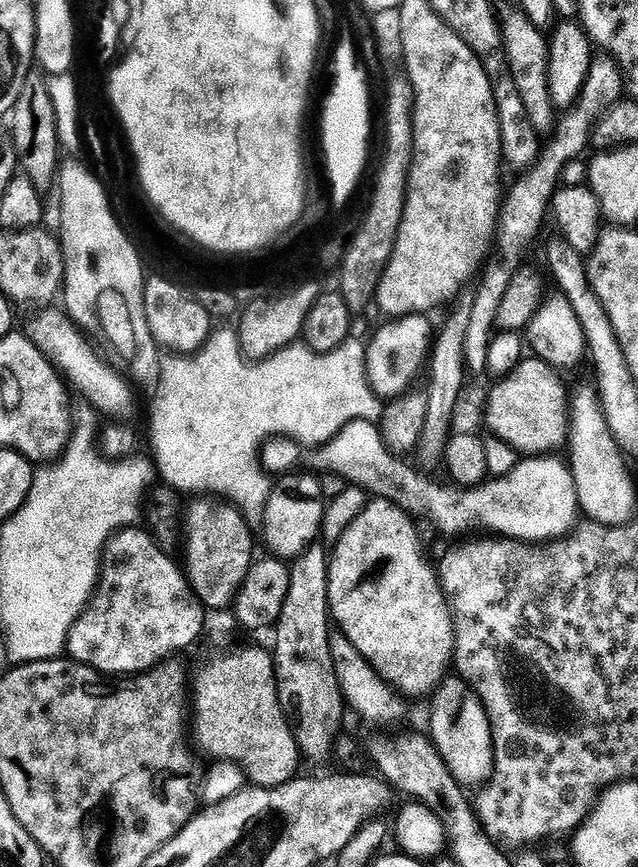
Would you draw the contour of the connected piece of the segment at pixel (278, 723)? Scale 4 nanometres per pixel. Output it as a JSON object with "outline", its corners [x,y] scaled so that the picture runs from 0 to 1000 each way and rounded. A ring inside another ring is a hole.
{"outline":[[[389,747],[384,752],[370,752],[365,757],[339,762],[315,777],[307,796],[313,800],[313,826],[320,829],[321,842],[326,843],[326,863],[334,867],[334,873],[375,880],[387,899],[404,909],[429,910],[466,894],[464,885],[473,881],[473,873],[459,836],[455,830],[451,835],[445,827],[447,818],[433,799],[433,768],[425,751]]]}

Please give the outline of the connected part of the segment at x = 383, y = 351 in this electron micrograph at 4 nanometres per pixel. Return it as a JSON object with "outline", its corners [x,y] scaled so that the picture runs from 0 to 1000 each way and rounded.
{"outline":[[[647,362],[602,371],[596,379],[583,388],[583,393],[574,397],[571,420],[575,424],[577,439],[583,451],[596,459],[619,459],[632,457],[641,451],[639,442],[646,433],[666,419],[668,407],[680,397],[680,378],[665,362]]]}

